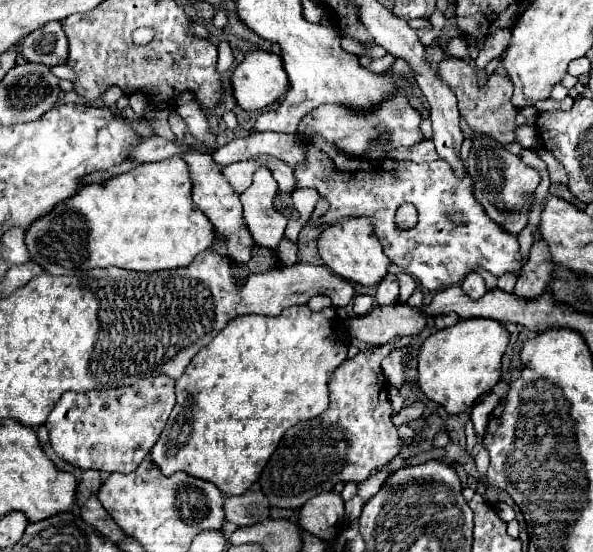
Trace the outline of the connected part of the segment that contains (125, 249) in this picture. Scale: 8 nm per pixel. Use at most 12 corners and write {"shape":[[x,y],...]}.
{"shape":[[179,155],[27,231],[49,275],[185,267],[215,239]]}

